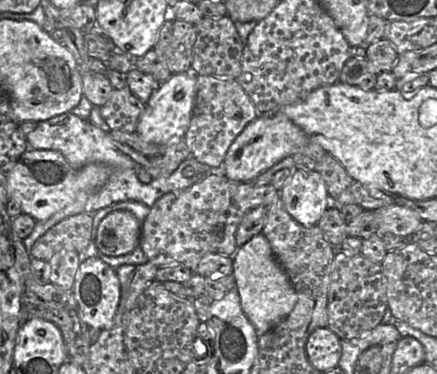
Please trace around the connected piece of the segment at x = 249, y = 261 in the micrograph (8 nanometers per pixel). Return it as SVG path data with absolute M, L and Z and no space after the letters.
M262 233L253 236L236 250L232 276L239 293L241 308L255 327L257 338L285 319L297 302L297 294L291 281Z

